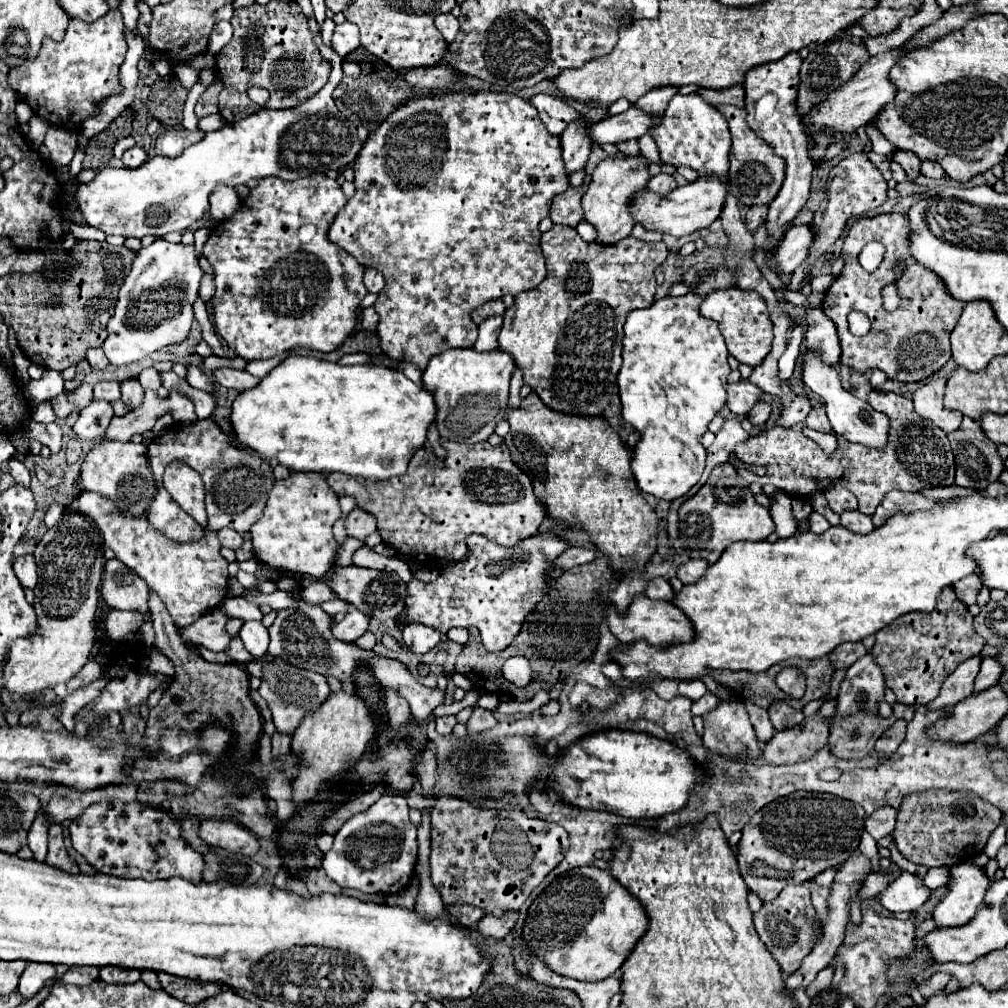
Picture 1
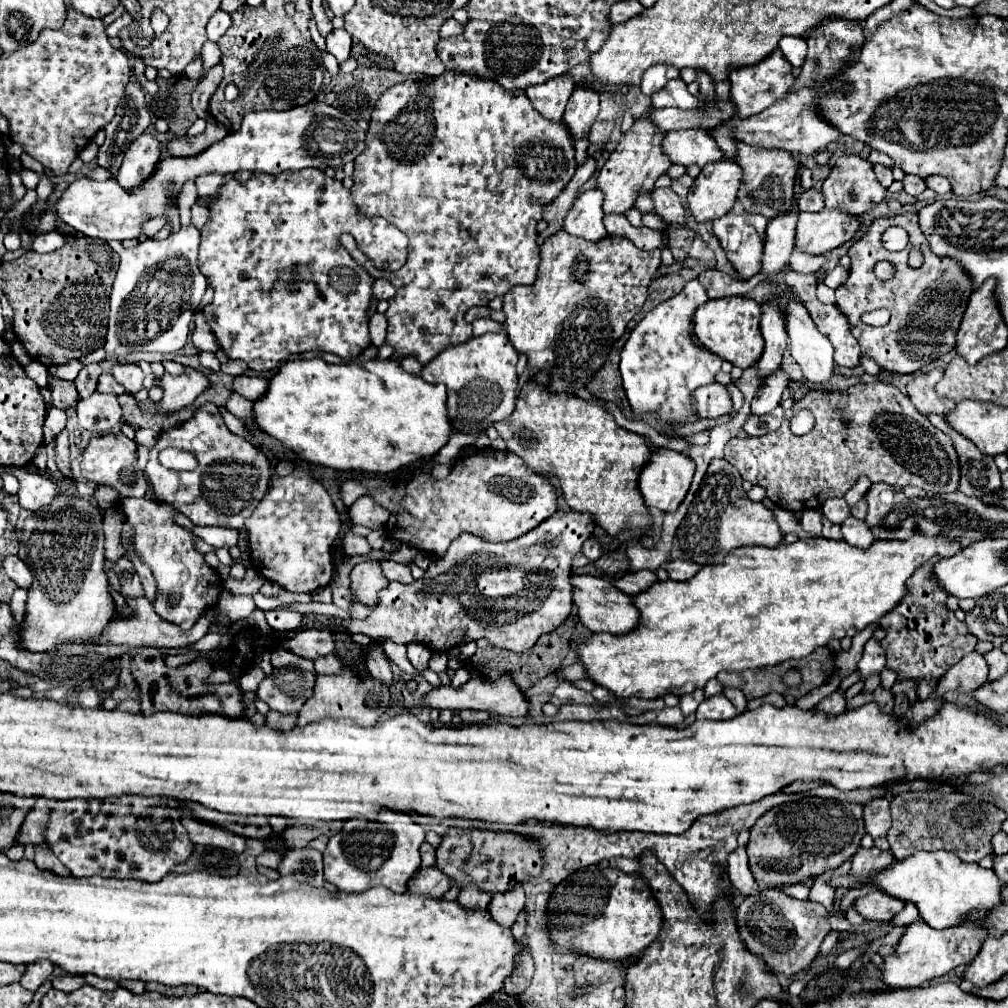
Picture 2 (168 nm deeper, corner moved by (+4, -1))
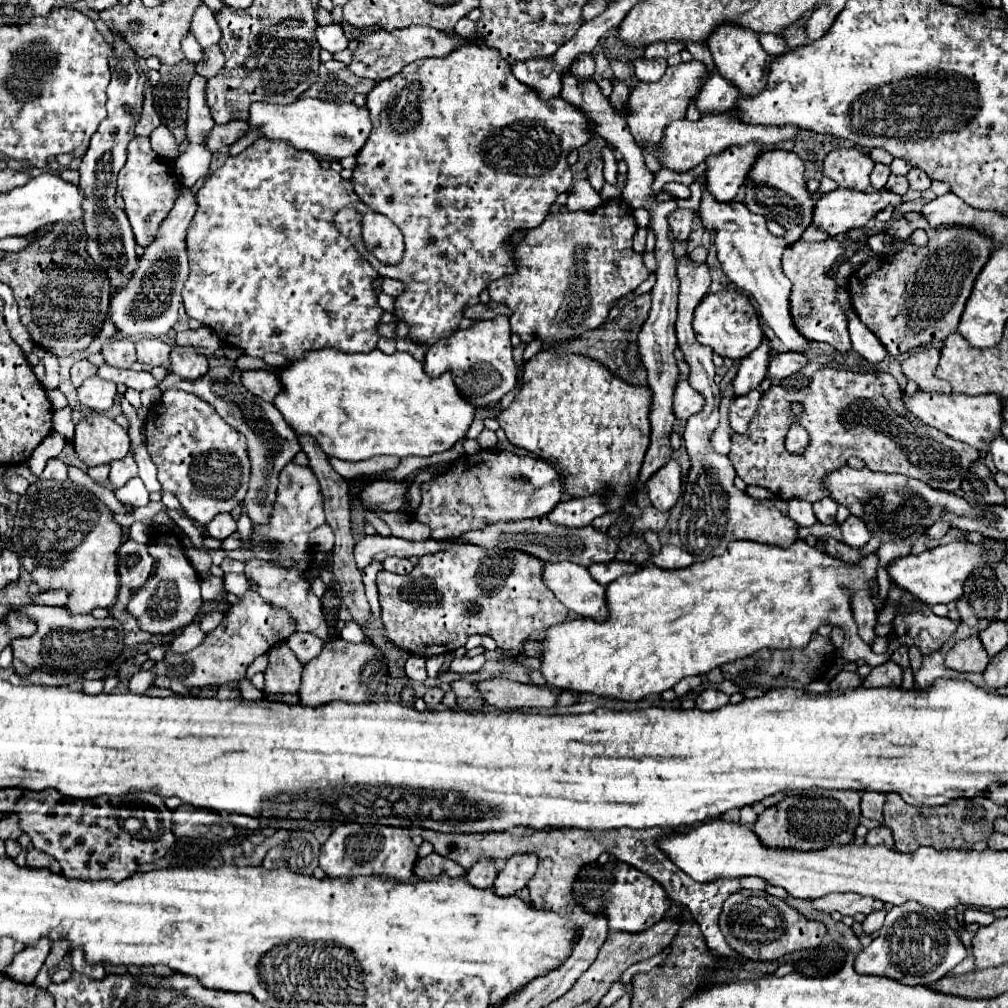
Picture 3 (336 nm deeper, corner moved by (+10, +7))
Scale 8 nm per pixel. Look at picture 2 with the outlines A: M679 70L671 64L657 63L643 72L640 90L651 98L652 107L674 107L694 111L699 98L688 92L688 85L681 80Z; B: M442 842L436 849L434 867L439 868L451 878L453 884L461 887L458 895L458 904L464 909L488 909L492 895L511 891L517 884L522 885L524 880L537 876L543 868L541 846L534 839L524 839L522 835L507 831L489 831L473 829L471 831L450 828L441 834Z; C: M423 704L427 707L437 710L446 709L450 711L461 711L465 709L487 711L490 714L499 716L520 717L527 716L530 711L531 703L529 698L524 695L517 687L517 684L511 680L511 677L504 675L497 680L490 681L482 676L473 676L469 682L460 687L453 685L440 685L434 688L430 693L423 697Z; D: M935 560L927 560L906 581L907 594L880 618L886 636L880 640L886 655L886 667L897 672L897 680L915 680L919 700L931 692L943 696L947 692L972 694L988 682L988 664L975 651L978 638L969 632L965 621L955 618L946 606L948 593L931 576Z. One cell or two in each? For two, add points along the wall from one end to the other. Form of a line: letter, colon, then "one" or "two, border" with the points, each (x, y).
A: two, border (678, 77), (671, 78), (657, 90), (653, 91), (650, 97)
B: two, border (461, 889), (464, 886), (475, 885), (491, 895)
C: one
D: two, border (974, 651), (964, 654), (938, 680), (936, 690)

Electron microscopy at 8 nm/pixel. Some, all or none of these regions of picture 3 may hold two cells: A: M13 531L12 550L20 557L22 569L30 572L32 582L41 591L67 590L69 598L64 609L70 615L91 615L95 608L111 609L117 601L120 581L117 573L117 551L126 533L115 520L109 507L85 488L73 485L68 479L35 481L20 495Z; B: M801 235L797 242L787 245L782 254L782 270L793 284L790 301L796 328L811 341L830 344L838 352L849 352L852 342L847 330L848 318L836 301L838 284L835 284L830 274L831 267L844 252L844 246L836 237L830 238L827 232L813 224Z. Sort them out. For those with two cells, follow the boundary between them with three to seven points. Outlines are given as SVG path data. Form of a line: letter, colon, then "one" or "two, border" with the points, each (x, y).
A: one
B: two, border (829, 237), (821, 241), (798, 241)

